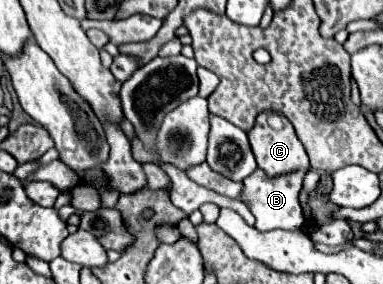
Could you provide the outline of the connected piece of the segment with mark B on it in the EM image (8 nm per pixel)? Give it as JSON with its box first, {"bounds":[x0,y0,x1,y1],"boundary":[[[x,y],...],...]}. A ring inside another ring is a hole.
{"bounds":[241,170,307,232],"boundary":[[[255,170],[255,174],[247,176],[243,182],[243,193],[241,200],[249,208],[255,217],[254,227],[261,232],[265,230],[299,230],[305,222],[301,204],[299,204],[299,192],[303,188],[303,178],[307,170],[289,172],[285,176],[265,176],[265,172]]]}

